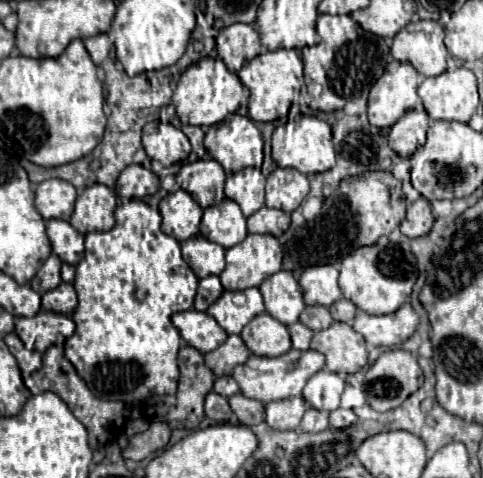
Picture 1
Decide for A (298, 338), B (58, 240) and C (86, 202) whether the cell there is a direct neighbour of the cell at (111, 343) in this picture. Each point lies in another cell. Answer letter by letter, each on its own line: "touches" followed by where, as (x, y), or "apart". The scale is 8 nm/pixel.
A: apart
B: touches (84, 250)
C: touches (108, 229)

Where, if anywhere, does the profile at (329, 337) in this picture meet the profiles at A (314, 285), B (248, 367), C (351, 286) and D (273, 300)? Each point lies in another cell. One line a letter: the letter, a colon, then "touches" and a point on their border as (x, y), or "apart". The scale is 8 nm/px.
A: apart
B: touches (318, 351)
C: apart
D: apart

